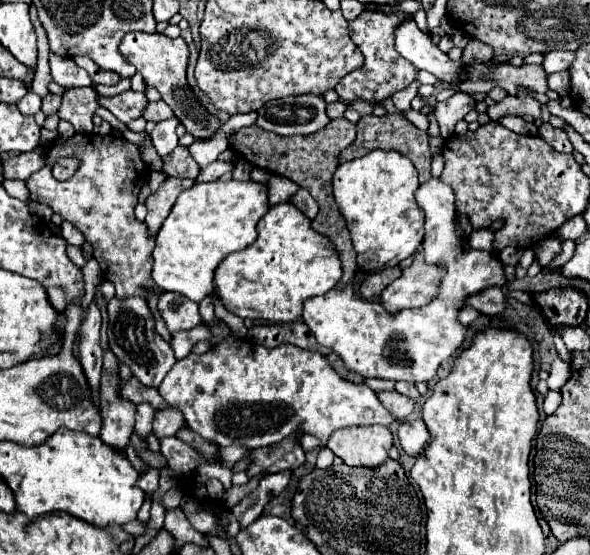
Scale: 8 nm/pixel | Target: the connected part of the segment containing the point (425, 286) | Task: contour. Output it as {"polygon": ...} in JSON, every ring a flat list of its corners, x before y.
{"polygon":[[419,252,409,268,391,282,381,294,381,306,389,312,401,312,405,308,423,308,427,300,435,294,443,270,439,266,429,266,423,262,423,252]]}

